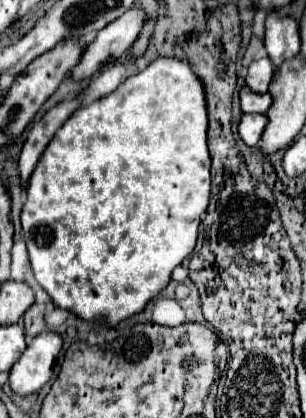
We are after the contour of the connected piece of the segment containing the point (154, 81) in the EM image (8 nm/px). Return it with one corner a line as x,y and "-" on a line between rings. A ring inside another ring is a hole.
159,57
155,59
145,71
131,75
125,79
113,93
93,101
91,105
77,109
65,125
57,131
57,135
47,145
45,153
41,155
27,187
27,203
23,205
21,225
25,233
25,245
29,251
31,269
35,273
37,283
49,293
55,305
75,313
85,321
105,321
107,327
115,327
117,323
141,313
145,305
165,289
171,279
171,271
195,249
197,229
205,215
211,191
211,175
209,175
209,149
207,149
207,105
205,105
205,91
199,77
191,71
189,63
175,57

